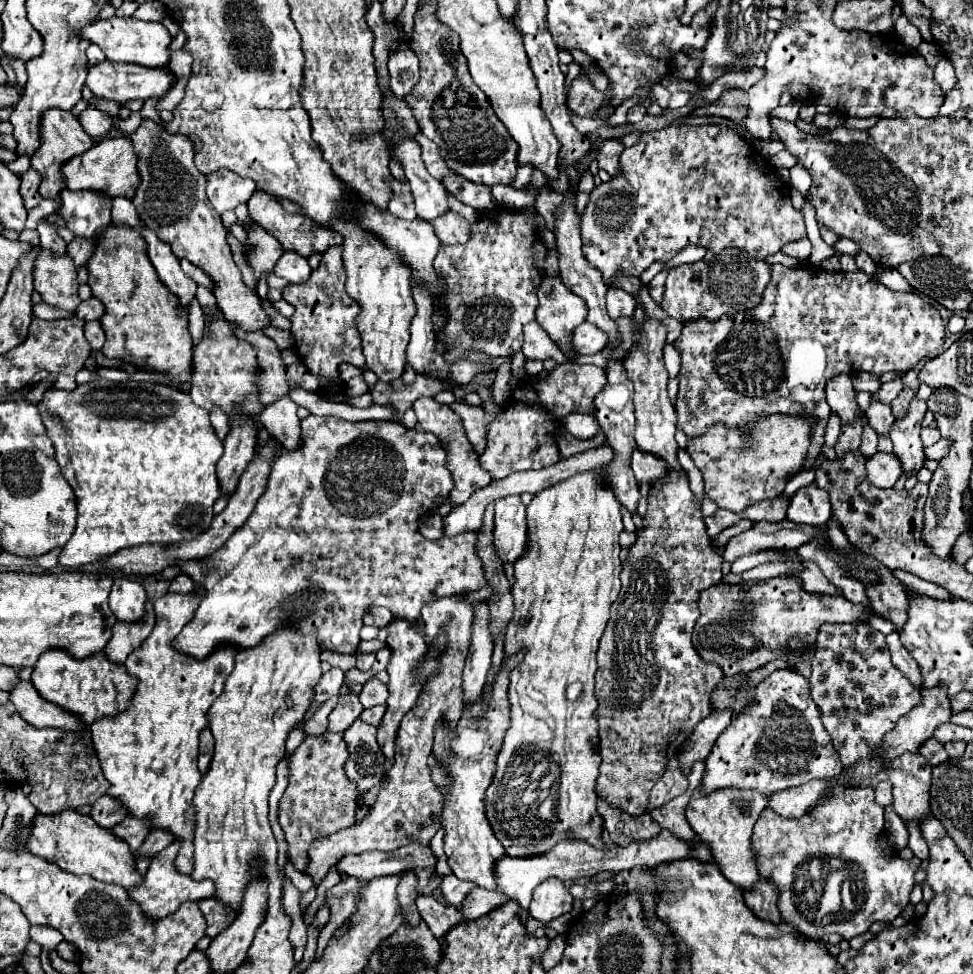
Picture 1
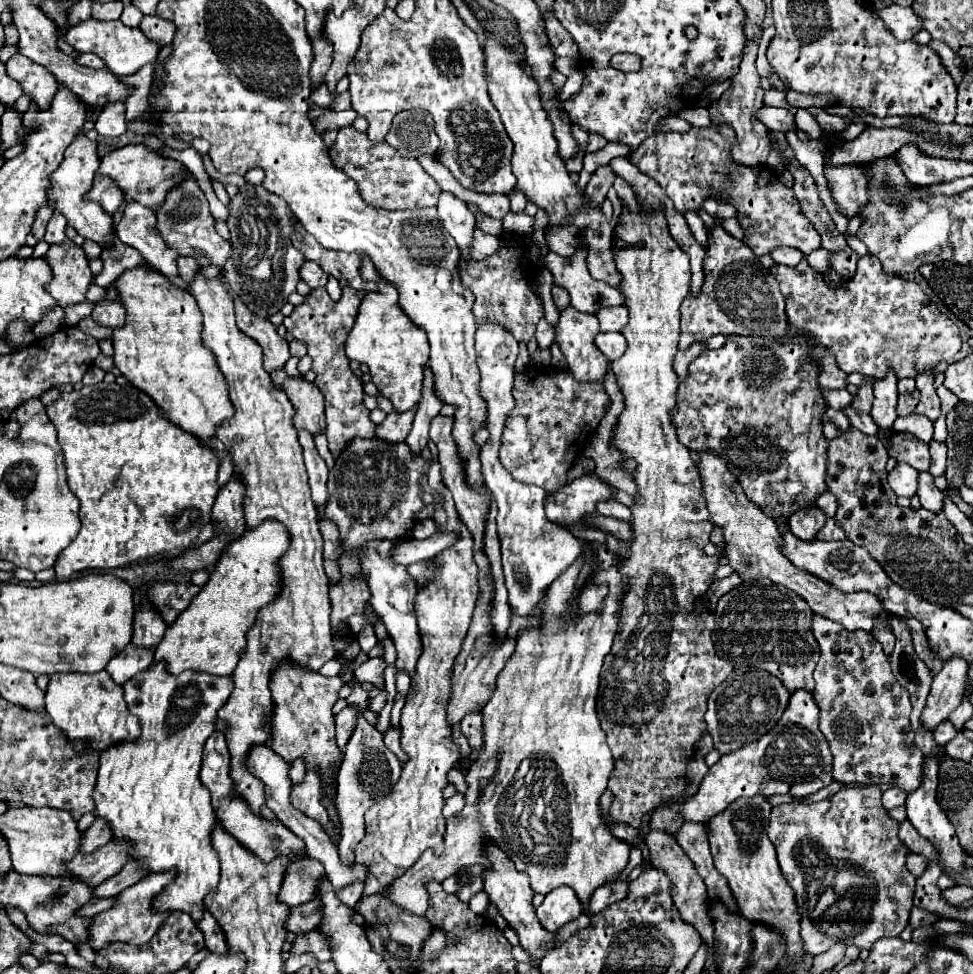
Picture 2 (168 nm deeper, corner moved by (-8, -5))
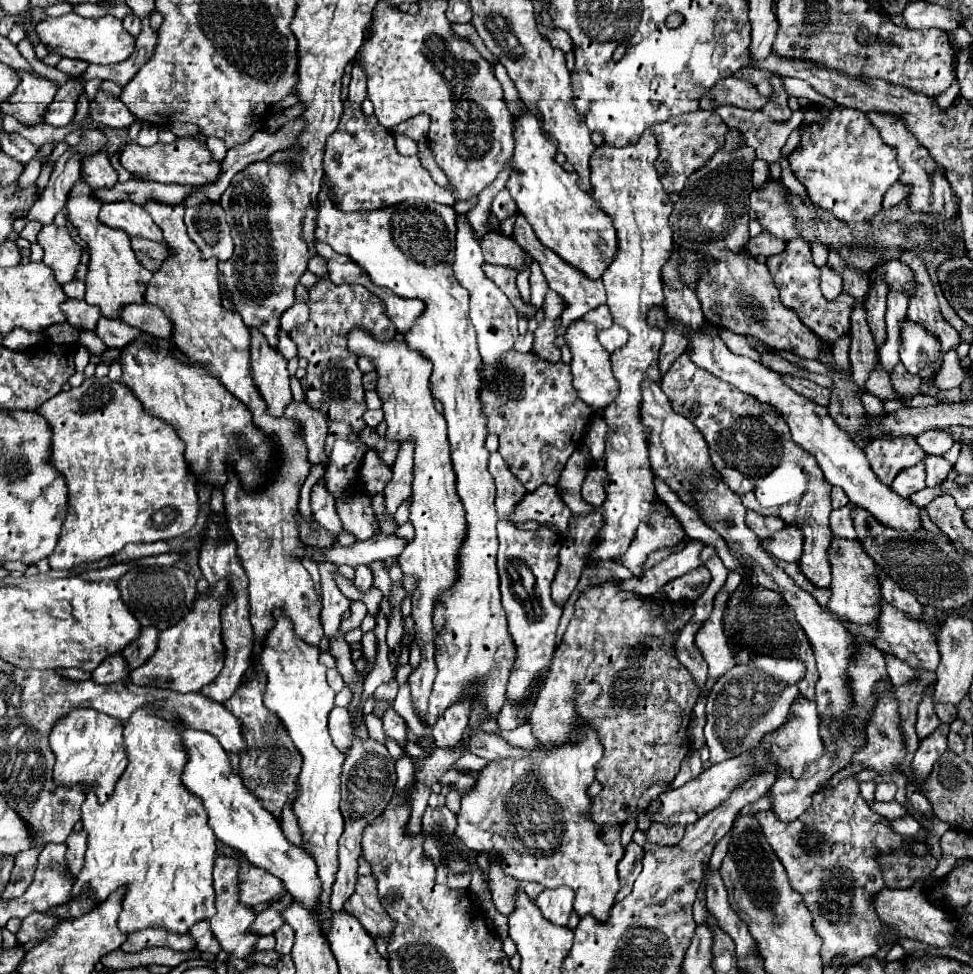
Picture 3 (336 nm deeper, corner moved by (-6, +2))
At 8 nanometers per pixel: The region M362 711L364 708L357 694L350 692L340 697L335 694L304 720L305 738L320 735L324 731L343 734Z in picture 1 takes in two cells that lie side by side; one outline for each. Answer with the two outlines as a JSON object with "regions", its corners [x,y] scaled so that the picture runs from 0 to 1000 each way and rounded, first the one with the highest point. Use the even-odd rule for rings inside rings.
{"regions":[[[[360,710],[357,714],[350,714],[346,725],[338,731],[337,751],[353,754],[361,742],[369,737],[372,730],[374,727],[367,713]]],[[[347,713],[338,716],[336,720],[329,723],[329,726],[321,732],[321,735],[316,735],[311,744],[313,758],[329,755],[333,753],[333,751],[337,751],[337,734],[338,731],[346,725],[347,719]]]]}

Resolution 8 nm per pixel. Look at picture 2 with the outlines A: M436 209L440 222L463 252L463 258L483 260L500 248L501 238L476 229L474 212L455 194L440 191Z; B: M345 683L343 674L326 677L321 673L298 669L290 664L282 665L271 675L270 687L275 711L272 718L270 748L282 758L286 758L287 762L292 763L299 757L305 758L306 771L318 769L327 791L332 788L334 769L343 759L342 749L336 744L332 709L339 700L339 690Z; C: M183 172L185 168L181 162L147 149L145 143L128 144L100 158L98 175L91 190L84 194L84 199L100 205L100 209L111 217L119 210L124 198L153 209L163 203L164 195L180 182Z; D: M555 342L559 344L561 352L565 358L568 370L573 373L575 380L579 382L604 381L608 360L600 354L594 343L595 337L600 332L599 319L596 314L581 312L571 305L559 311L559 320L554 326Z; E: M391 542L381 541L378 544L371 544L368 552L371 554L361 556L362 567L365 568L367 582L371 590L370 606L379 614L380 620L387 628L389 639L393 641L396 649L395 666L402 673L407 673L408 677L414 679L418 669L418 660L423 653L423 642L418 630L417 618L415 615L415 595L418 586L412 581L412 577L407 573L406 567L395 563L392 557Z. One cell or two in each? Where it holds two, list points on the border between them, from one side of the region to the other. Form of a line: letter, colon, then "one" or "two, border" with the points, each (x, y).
A: two, border (475, 228), (471, 234), (471, 241), (467, 246), (467, 257)
B: one
C: two, border (97, 176), (106, 176), (122, 191), (124, 197)
D: one
E: one

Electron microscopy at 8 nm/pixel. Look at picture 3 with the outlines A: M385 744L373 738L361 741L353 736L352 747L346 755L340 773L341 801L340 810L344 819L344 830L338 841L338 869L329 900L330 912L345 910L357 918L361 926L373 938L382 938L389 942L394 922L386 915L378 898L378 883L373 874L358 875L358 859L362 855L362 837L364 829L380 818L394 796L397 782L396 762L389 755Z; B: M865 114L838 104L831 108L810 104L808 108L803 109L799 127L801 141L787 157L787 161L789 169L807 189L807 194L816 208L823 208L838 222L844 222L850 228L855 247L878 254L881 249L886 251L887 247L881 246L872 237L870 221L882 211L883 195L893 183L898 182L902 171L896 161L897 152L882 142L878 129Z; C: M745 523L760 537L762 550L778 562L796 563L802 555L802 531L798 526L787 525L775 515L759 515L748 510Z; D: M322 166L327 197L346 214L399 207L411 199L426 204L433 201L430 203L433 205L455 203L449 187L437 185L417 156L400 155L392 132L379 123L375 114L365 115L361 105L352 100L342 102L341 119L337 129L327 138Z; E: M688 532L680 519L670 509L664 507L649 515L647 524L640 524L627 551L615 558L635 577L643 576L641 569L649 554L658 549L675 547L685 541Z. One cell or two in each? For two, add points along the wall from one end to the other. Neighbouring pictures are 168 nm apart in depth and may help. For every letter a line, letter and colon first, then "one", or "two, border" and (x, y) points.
A: two, border (357, 874), (353, 890), (342, 904), (343, 909)
B: one
C: two, border (787, 525), (780, 531), (760, 538)
D: one
E: one

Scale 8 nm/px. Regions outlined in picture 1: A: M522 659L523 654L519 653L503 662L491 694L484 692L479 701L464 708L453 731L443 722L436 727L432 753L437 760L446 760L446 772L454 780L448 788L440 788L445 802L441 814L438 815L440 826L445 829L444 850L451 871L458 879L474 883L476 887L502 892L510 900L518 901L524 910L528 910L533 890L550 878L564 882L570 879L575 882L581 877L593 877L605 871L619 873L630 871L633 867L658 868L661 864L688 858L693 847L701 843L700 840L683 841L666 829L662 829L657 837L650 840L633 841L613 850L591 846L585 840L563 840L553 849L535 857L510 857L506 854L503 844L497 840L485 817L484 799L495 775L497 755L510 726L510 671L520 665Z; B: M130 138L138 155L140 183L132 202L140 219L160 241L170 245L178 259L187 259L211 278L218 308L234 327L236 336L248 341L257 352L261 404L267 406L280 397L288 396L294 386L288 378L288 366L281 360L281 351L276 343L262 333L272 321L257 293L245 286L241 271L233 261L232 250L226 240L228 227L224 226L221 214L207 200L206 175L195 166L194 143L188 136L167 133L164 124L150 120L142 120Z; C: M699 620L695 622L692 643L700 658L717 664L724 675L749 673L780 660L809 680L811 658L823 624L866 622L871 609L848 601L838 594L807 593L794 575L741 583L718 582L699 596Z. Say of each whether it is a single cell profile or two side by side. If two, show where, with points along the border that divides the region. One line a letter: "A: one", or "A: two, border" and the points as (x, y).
A: two, border (506, 856), (503, 856), (494, 867), (496, 889)
B: two, border (232, 324), (234, 323), (246, 332), (254, 330), (261, 332)
C: one

